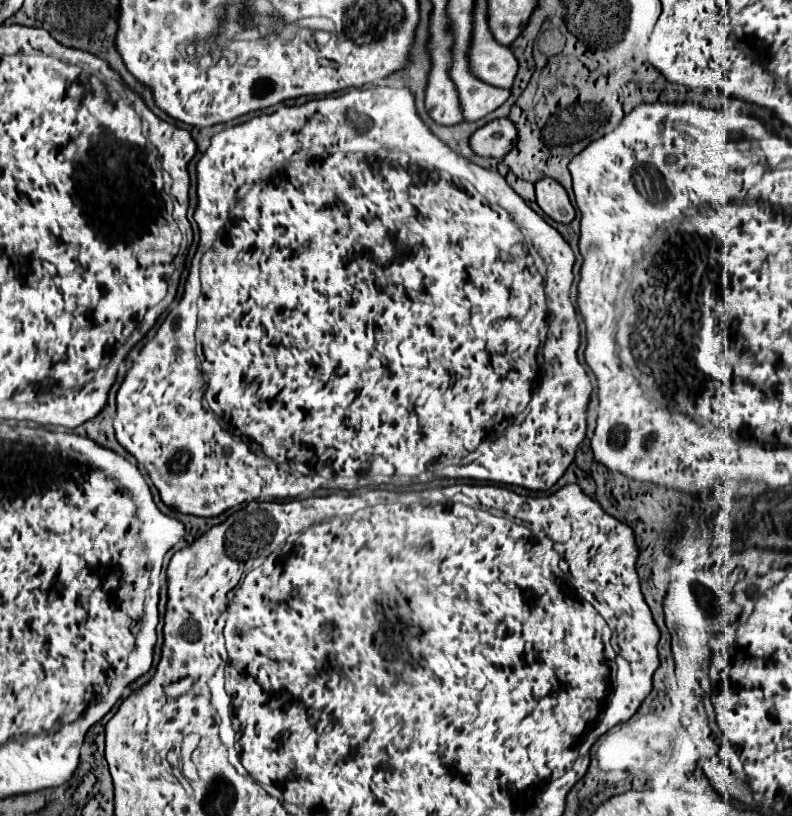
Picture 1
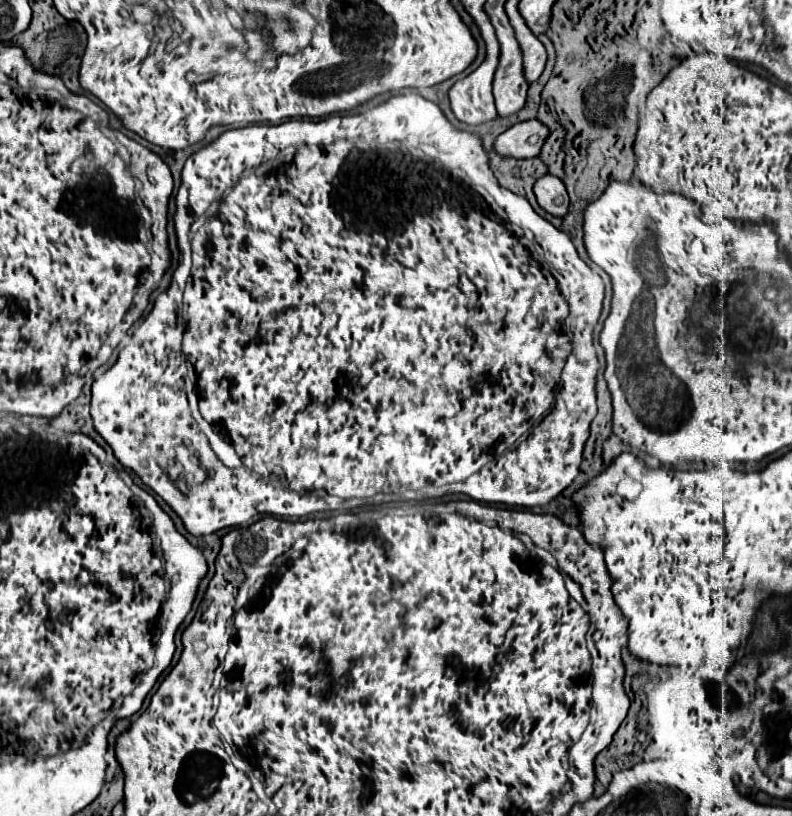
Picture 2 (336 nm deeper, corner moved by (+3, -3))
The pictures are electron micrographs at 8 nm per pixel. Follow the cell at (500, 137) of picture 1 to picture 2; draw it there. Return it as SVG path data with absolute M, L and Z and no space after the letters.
M529 119L501 133L495 139L495 149L497 153L503 153L503 157L517 157L517 159L537 157L547 137L549 129L539 119Z

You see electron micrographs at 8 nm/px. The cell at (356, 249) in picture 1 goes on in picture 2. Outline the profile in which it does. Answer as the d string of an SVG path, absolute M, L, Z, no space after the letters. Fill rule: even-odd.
M419 93L394 97L379 95L348 113L328 116L319 123L293 119L281 125L229 129L217 141L199 149L185 161L175 207L173 221L179 247L177 269L181 269L181 287L175 293L161 293L155 299L151 313L121 349L115 365L93 381L91 417L95 431L105 441L119 439L121 459L123 453L125 459L157 457L157 461L119 463L133 469L141 481L183 519L191 535L199 537L227 527L251 525L253 517L259 515L299 519L317 511L351 511L361 505L437 499L447 493L463 493L481 503L531 509L547 505L577 477L583 445L589 439L589 423L592 421L590 429L595 427L593 419L597 408L599 413L595 385L601 364L593 343L593 331L599 321L602 329L605 306L609 306L610 313L612 284L607 279L606 288L609 289L605 289L605 279L597 273L601 268L588 255L579 257L565 232L543 219L551 215L538 205L536 199L535 207L531 207L527 199L497 183L489 169L489 155L483 149L481 137L455 129L433 101L423 99ZM303 145L309 151L297 149ZM483 187L489 193L485 193ZM517 233L522 234L520 238ZM187 279L189 285L185 285ZM587 299L595 303L589 305ZM183 301L185 326L181 319ZM539 303L545 309L541 313ZM569 357L573 357L571 363L567 363ZM187 363L193 367L195 385L189 379ZM200 411L205 413L207 421ZM189 431L193 431L193 435L203 435L199 469L205 477L199 479L187 473L181 463L173 461L175 445L181 445L183 439L191 437L185 435ZM215 431L221 439L231 443L235 453L243 459L241 469L229 469L217 457L208 436Z

